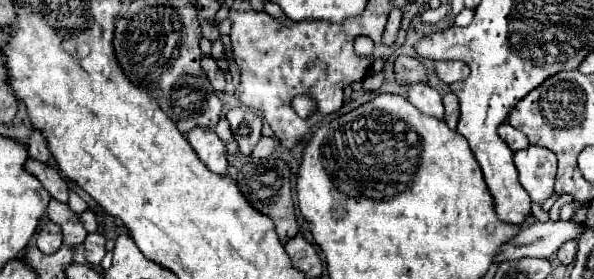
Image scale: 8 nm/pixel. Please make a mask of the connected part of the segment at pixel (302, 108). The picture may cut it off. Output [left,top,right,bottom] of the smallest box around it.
[293,96,315,118]

